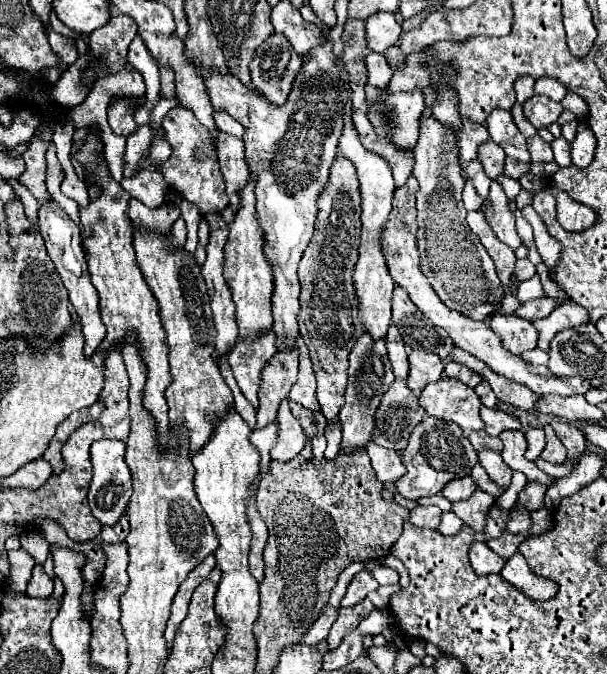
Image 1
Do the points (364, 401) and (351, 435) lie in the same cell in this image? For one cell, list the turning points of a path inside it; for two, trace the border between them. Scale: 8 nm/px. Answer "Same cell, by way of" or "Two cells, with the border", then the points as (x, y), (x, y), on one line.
Same cell, by way of (356, 418)

